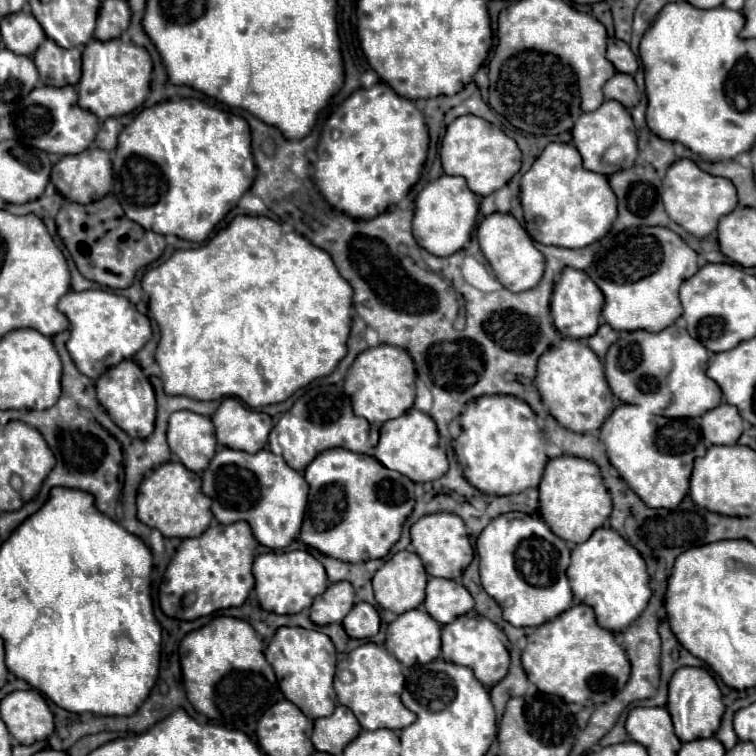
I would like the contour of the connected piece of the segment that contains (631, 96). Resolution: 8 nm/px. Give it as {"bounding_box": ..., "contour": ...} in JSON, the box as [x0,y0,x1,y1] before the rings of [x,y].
{"bounding_box":[603,73,641,109],"contour":[[[615,73],[605,83],[603,93],[605,93],[605,99],[621,101],[621,105],[625,105],[627,109],[633,109],[639,103],[639,99],[641,99],[641,93],[639,93],[633,77],[625,75],[625,73]]]}

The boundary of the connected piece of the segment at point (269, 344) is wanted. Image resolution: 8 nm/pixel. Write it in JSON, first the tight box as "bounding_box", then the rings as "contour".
{"bounding_box":[141,215,353,409],"contour":[[[249,215],[233,217],[231,223],[221,231],[217,231],[215,237],[205,245],[187,249],[187,251],[179,249],[159,267],[145,271],[141,285],[143,285],[143,291],[149,295],[149,311],[161,331],[161,339],[155,351],[155,361],[161,367],[161,373],[163,373],[161,379],[167,395],[185,395],[197,401],[215,401],[223,397],[235,397],[247,403],[249,407],[257,409],[257,407],[281,403],[301,387],[309,385],[311,381],[319,377],[327,377],[347,353],[347,337],[351,327],[351,295],[353,295],[351,285],[337,273],[337,267],[327,251],[315,247],[295,231],[285,231],[281,223],[273,219],[269,221],[269,217],[249,217]]]}

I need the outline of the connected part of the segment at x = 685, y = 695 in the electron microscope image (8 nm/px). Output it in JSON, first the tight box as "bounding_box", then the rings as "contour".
{"bounding_box":[665,667,725,741],"contour":[[[681,667],[673,673],[673,677],[669,681],[669,701],[665,707],[673,719],[675,733],[681,741],[713,737],[715,731],[719,729],[719,723],[721,723],[721,717],[725,711],[717,683],[711,677],[711,673],[703,667]]]}

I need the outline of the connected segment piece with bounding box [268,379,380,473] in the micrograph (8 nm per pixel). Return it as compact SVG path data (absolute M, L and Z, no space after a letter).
M319 379L305 387L295 405L280 415L269 434L268 447L276 455L280 454L291 469L303 473L309 461L313 461L313 457L325 449L343 447L353 453L366 454L377 445L379 436L377 427L353 413L351 401L339 385L331 385Z

